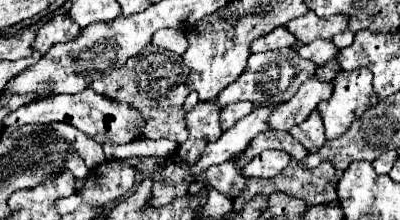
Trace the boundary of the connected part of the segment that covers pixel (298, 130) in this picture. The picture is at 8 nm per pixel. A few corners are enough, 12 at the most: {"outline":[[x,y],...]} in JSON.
{"outline":[[317,109],[289,131],[309,153],[325,145]]}

